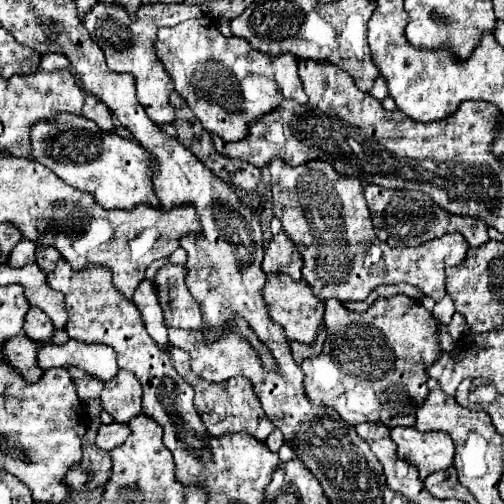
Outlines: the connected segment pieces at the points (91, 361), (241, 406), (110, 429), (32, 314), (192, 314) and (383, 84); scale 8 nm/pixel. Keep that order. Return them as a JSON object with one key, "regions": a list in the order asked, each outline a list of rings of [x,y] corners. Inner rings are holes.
{"regions":[[[[68,340],[62,346],[44,344],[38,348],[36,362],[42,370],[50,368],[78,368],[88,376],[98,380],[112,380],[118,372],[116,354],[112,348],[104,344],[80,344],[76,340]]],[[[170,346],[170,360],[172,360],[176,372],[182,372],[186,382],[190,382],[190,386],[194,388],[194,392],[196,392],[194,408],[196,408],[198,416],[202,418],[210,436],[224,436],[224,434],[230,434],[230,430],[242,430],[242,432],[248,432],[250,436],[254,436],[258,440],[266,440],[266,436],[276,428],[268,420],[266,412],[262,410],[262,404],[260,404],[258,396],[254,394],[254,390],[250,386],[250,380],[244,380],[242,376],[236,376],[236,378],[230,378],[226,382],[218,382],[218,384],[206,382],[204,378],[196,376],[190,370],[188,352],[184,352],[180,348],[174,348],[174,346]]],[[[118,422],[102,424],[98,430],[98,436],[96,436],[96,446],[102,450],[118,448],[128,438],[128,432],[130,432],[128,424],[118,424]]],[[[30,308],[28,314],[26,314],[26,322],[24,322],[24,332],[30,336],[30,338],[48,338],[52,334],[54,326],[52,326],[52,320],[48,318],[46,312],[40,312],[40,308]],[[48,332],[48,334],[46,334]],[[42,334],[42,336],[40,336]]],[[[166,264],[154,276],[154,288],[158,294],[158,302],[164,310],[164,326],[200,330],[204,334],[204,340],[208,340],[208,342],[220,340],[222,330],[212,332],[212,330],[204,328],[200,306],[188,292],[184,278],[186,278],[186,268],[174,266],[174,264]]],[[[380,76],[376,82],[374,82],[374,88],[370,90],[370,94],[376,98],[376,100],[384,100],[388,96],[388,82],[384,80],[384,76]]]]}

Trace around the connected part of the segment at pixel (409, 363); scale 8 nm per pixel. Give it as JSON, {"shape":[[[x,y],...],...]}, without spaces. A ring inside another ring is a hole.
{"shape":[[[398,294],[392,298],[378,298],[364,314],[346,310],[338,300],[326,300],[324,324],[328,330],[324,350],[300,364],[306,376],[304,386],[310,402],[314,406],[332,406],[348,424],[382,422],[388,428],[414,426],[416,406],[422,404],[428,396],[426,368],[432,366],[432,362],[442,352],[434,336],[438,326],[434,316],[418,300]]]}

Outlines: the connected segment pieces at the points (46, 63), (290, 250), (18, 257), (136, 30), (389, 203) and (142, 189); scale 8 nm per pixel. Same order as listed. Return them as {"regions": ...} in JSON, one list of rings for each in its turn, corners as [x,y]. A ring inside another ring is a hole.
{"regions":[[[[44,54],[42,56],[42,70],[56,70],[56,68],[70,68],[70,62],[64,54]]],[[[286,232],[272,236],[262,262],[266,274],[288,274],[290,278],[300,280],[302,264],[304,262],[300,260],[300,252],[296,252],[296,246],[292,244],[292,240],[288,240]]],[[[22,240],[12,250],[8,264],[12,264],[12,268],[22,268],[28,262],[36,262],[36,244],[32,244],[30,240]]],[[[94,4],[90,12],[82,18],[84,28],[100,44],[100,48],[106,54],[108,68],[132,74],[136,78],[136,94],[140,104],[144,106],[146,114],[156,122],[156,124],[172,124],[176,120],[176,110],[170,106],[168,98],[174,90],[170,74],[164,70],[164,66],[158,62],[154,54],[154,40],[156,32],[160,26],[176,26],[184,20],[190,18],[200,18],[200,8],[192,4],[142,4],[140,10],[136,12],[136,18],[130,20],[128,12],[124,8],[116,8],[112,4]]],[[[368,184],[364,188],[364,196],[366,196],[368,208],[372,212],[376,236],[382,242],[386,242],[388,246],[392,246],[392,248],[420,246],[420,244],[424,244],[428,240],[440,238],[440,236],[450,234],[450,232],[460,232],[472,248],[482,246],[482,244],[486,244],[490,240],[486,224],[482,220],[450,214],[444,208],[438,208],[438,204],[430,196],[424,196],[422,192],[386,190],[386,188],[380,188],[376,184]]],[[[60,114],[52,120],[32,124],[32,156],[44,164],[66,184],[82,192],[90,192],[96,202],[108,210],[132,210],[140,204],[158,208],[158,196],[152,186],[154,160],[134,138],[124,138],[116,132],[100,132],[94,120],[84,116]]]]}

